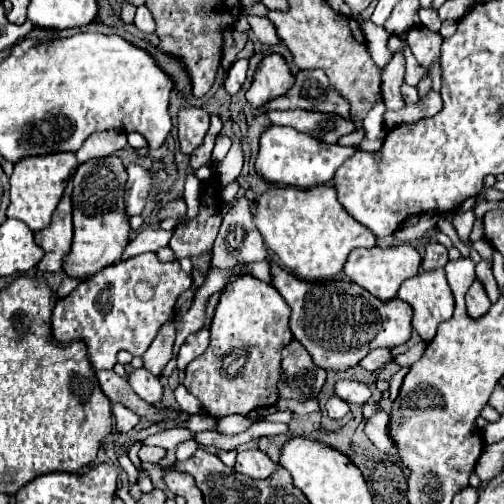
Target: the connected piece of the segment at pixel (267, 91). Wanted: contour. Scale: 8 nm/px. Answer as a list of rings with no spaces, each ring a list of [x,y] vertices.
[[[270,53],[258,63],[252,85],[246,91],[246,99],[252,107],[260,107],[266,101],[284,95],[292,85],[294,75],[290,73],[284,57],[278,53]]]

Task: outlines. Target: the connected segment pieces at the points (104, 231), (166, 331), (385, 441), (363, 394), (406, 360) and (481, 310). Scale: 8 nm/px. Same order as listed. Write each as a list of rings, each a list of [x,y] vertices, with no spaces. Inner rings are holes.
[[[118,157],[90,159],[78,167],[74,175],[74,239],[70,251],[64,255],[64,273],[78,281],[88,279],[104,267],[120,261],[124,247],[128,245],[130,225],[124,207],[126,169]]]
[[[166,323],[142,356],[144,367],[154,376],[159,377],[166,363],[170,361],[172,345],[174,345],[174,323]]]
[[[378,409],[370,419],[366,419],[366,437],[380,449],[382,453],[396,453],[396,445],[388,435],[388,413]]]
[[[342,379],[336,383],[336,395],[340,399],[344,399],[346,403],[356,403],[356,405],[364,405],[372,391],[366,383],[360,383],[360,381],[350,381],[350,379]]]
[[[420,341],[420,343],[416,343],[414,347],[410,347],[406,353],[402,353],[402,355],[396,355],[396,363],[398,365],[414,365],[422,355],[424,355],[424,349],[426,349],[426,343],[424,341]]]
[[[474,281],[474,285],[470,287],[468,295],[466,295],[466,307],[468,307],[468,315],[470,317],[484,317],[484,313],[488,313],[490,309],[490,299],[482,287],[480,281]]]

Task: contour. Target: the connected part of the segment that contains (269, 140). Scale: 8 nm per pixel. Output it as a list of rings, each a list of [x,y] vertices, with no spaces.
[[[268,127],[260,135],[260,151],[256,157],[256,171],[270,183],[284,183],[296,187],[314,187],[330,183],[336,169],[350,159],[358,147],[340,147],[340,145],[324,145],[324,141],[316,141],[306,133],[300,133],[292,127]]]

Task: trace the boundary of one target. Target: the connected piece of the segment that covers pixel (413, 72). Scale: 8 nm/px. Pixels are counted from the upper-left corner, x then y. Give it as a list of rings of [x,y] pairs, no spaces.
[[[404,47],[404,55],[406,55],[406,83],[416,87],[418,81],[426,75],[426,69],[418,65],[418,61],[414,59],[414,55],[410,53],[408,47]]]

